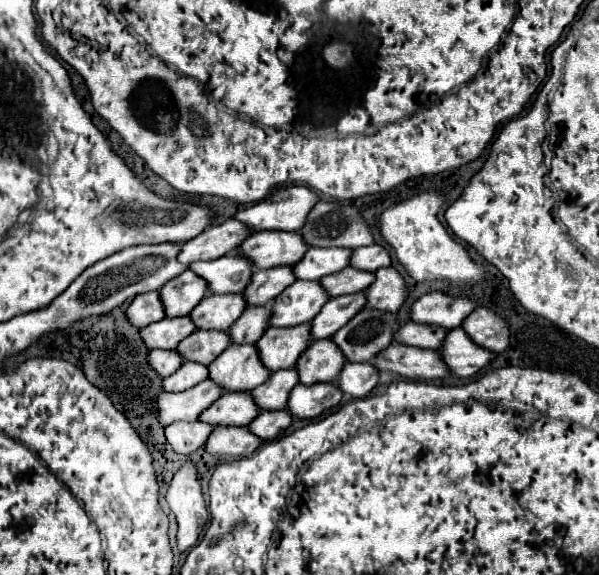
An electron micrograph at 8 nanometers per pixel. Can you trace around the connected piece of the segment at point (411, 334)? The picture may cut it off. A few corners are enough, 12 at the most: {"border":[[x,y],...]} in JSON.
{"border":[[406,322],[394,332],[394,342],[438,350],[446,330]]}

